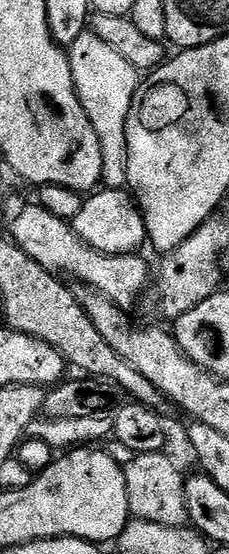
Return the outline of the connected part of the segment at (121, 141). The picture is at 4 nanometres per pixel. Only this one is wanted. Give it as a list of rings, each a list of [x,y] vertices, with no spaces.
[[[85,33],[73,41],[69,58],[79,100],[101,143],[102,184],[109,189],[126,188],[129,173],[127,118],[141,82],[140,72],[131,70],[129,61],[125,61],[121,53],[109,49],[109,45],[93,33]]]

